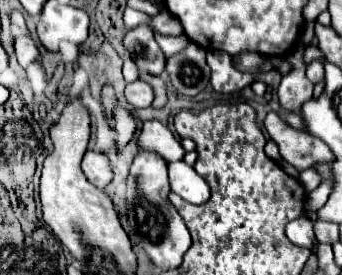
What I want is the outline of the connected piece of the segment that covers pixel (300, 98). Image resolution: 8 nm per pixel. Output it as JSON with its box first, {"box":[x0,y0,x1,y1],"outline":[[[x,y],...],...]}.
{"box":[277,44,313,112],"outline":[[[299,44],[293,54],[287,56],[287,60],[293,64],[293,70],[283,76],[279,88],[277,88],[277,96],[279,96],[279,104],[283,112],[301,112],[303,102],[311,100],[313,96],[313,86],[305,76],[305,64],[301,58],[301,50],[303,46]]]}

